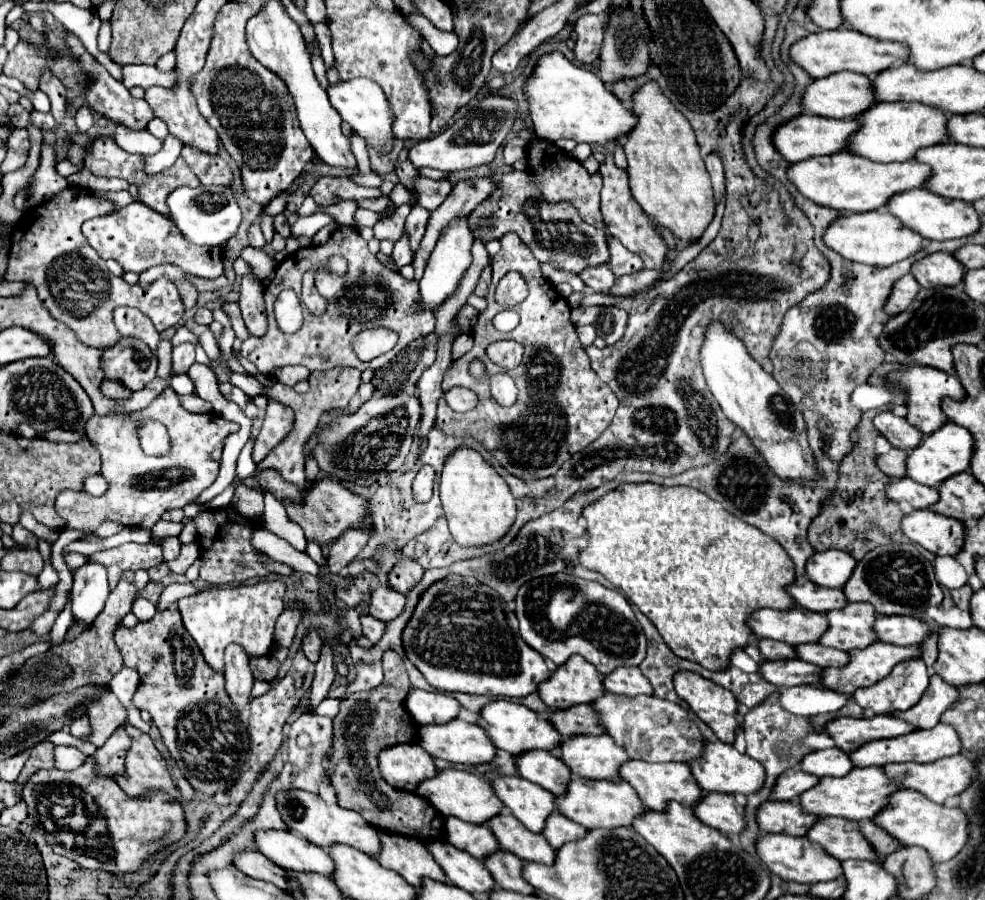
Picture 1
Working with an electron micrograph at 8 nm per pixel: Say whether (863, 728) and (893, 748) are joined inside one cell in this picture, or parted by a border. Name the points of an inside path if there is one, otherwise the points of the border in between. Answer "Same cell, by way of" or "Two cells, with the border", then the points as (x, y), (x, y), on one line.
Two cells, with the border (850, 754), (856, 752), (856, 749), (863, 748), (864, 745), (871, 744), (871, 742), (901, 737), (917, 730)

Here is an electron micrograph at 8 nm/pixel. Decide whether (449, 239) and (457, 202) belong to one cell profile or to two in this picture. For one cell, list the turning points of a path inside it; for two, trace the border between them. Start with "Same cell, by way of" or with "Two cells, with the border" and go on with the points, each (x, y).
Two cells, with the border (418, 281), (423, 277), (441, 230), (453, 218), (468, 216)

